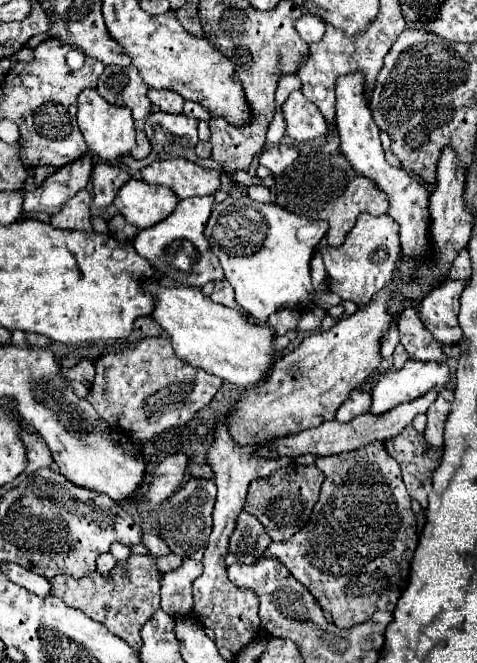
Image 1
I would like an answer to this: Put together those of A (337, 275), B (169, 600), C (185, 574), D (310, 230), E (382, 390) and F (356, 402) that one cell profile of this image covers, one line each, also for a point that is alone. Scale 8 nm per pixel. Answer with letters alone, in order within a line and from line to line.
A
B C
D
E
F

